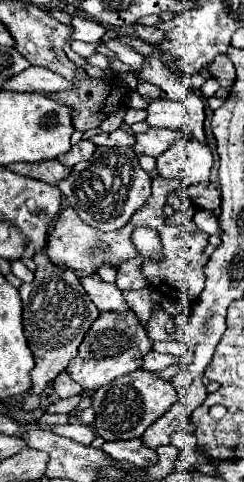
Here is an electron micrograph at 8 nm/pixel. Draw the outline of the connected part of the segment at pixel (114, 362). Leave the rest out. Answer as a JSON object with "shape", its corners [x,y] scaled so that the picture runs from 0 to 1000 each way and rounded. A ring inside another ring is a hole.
{"shape":[[[516,641],[508,649],[410,649],[410,658],[377,670],[369,687],[352,691],[320,737],[287,749],[279,774],[344,807],[393,811],[402,803],[467,790],[475,782],[574,766],[582,745],[615,724],[623,707],[541,641]]]}

